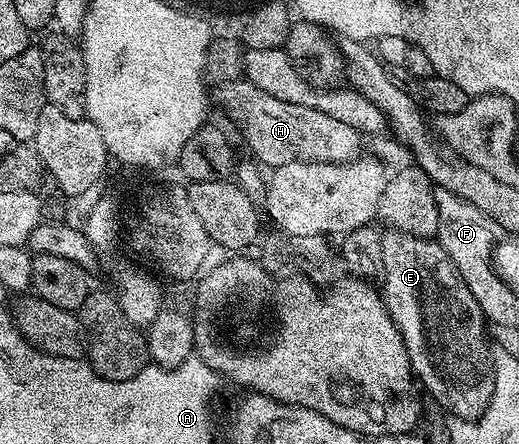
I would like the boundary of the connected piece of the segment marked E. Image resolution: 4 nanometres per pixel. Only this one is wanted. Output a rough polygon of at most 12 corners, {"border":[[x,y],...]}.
{"border":[[381,234],[384,302],[455,418],[492,396],[486,320],[439,242]]}

